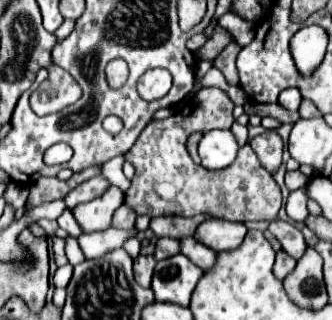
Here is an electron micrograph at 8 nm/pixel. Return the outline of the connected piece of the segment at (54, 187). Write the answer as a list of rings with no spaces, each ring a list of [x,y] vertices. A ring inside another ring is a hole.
[[[100,165],[88,167],[88,169],[80,171],[80,173],[74,173],[68,181],[60,181],[58,177],[40,177],[30,185],[30,197],[28,197],[26,207],[32,209],[36,205],[42,205],[42,203],[48,203],[48,201],[54,201],[54,199],[62,199],[76,185],[80,185],[86,179],[98,175],[98,171],[100,171]]]

